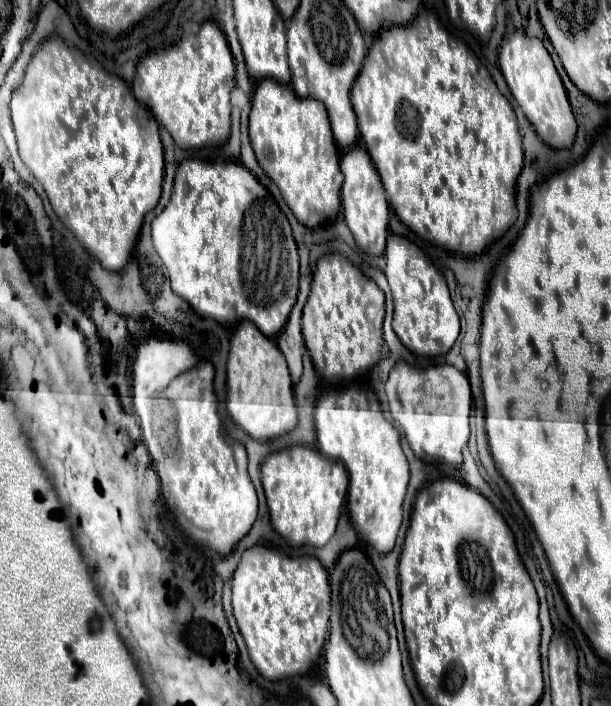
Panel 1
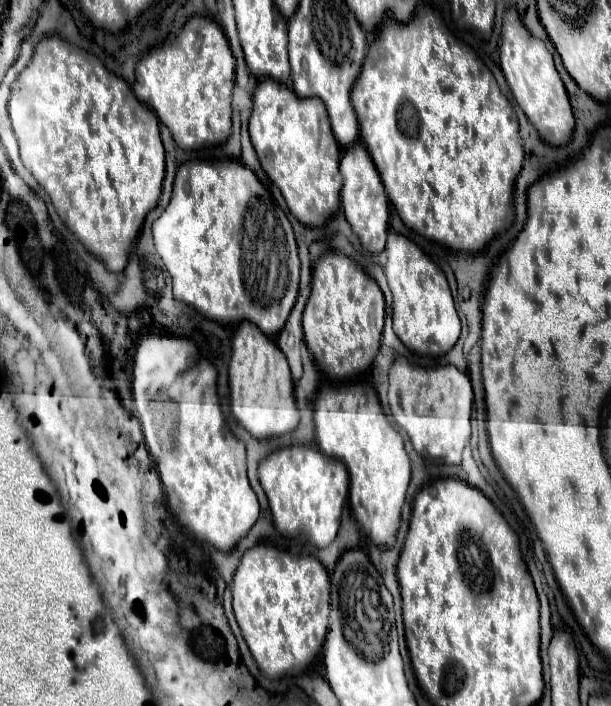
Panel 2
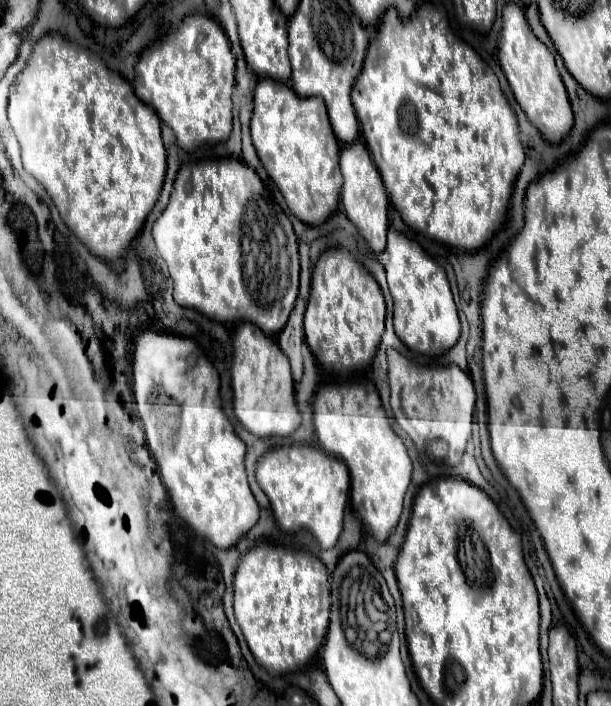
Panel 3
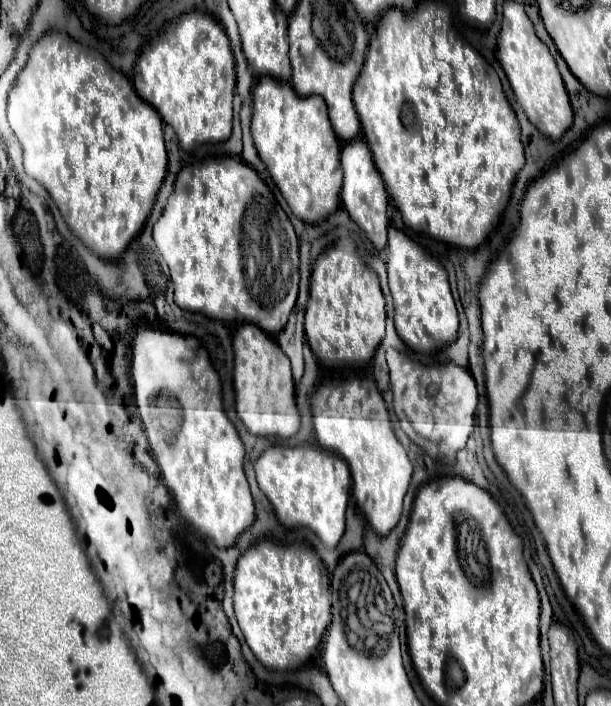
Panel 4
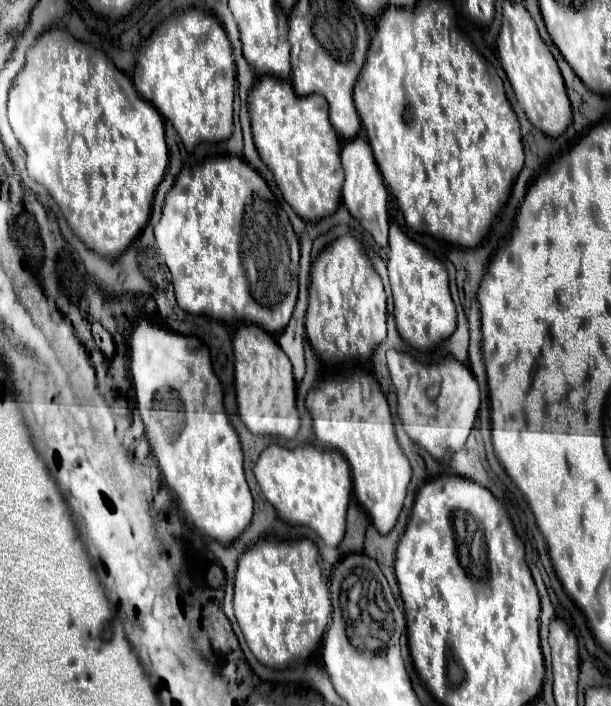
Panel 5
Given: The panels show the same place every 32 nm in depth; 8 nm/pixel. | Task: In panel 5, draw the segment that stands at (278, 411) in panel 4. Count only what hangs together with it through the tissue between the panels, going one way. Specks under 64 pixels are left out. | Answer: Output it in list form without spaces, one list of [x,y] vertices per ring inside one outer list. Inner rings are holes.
[[[244,324],[234,334],[234,386],[238,416],[252,434],[294,438],[300,428],[292,364],[276,340],[256,324]]]

